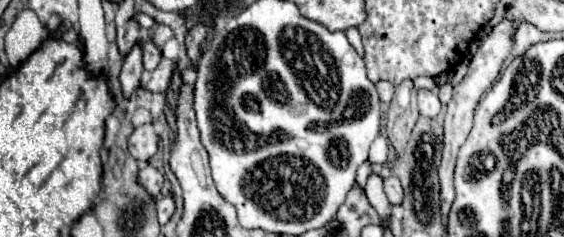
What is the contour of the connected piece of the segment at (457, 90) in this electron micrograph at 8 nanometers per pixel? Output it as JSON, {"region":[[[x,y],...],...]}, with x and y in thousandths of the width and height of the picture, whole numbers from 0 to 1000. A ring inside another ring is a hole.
{"region":[[[890,89],[887,105],[879,105],[865,156],[858,165],[858,181],[851,190],[851,207],[844,215],[844,232],[833,257],[830,308],[819,333],[819,350],[812,350],[805,367],[805,401],[798,418],[798,435],[791,443],[791,511],[787,511],[787,637],[784,637],[784,688],[777,713],[777,747],[780,747],[780,899],[784,924],[794,916],[794,890],[801,873],[805,848],[805,781],[801,781],[801,747],[805,747],[805,688],[809,688],[809,654],[816,612],[826,595],[833,544],[837,544],[837,485],[844,460],[844,435],[851,426],[855,392],[862,376],[872,367],[872,350],[883,333],[887,283],[894,266],[894,249],[904,232],[908,207],[908,156],[911,156],[911,114],[904,89]]]}

